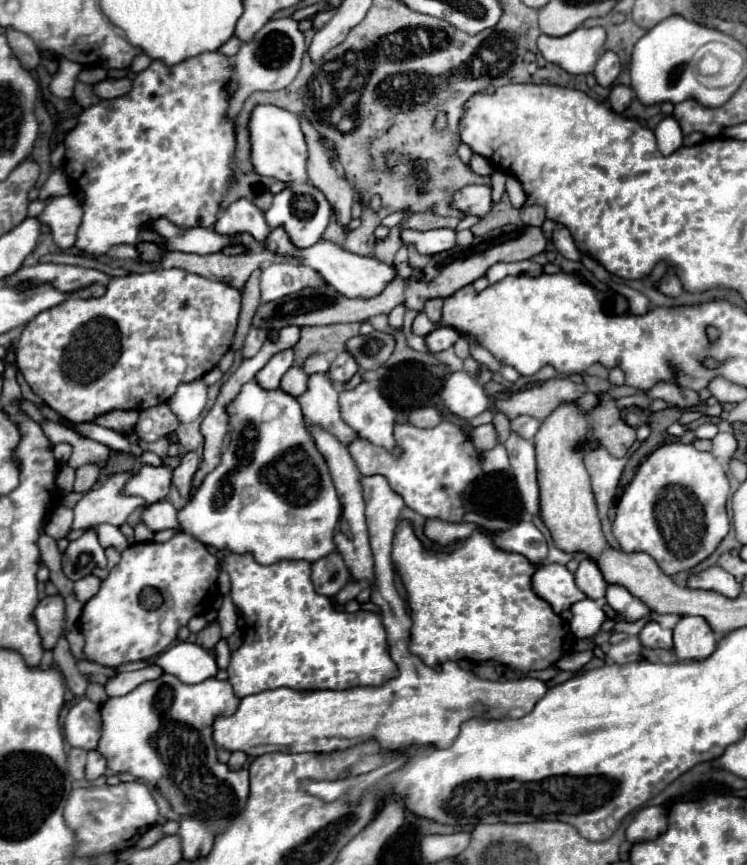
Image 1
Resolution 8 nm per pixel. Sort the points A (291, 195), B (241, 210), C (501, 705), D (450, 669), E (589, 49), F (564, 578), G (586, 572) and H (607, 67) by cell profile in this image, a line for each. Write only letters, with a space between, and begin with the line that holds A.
A
B
C D
E
F
G
H

